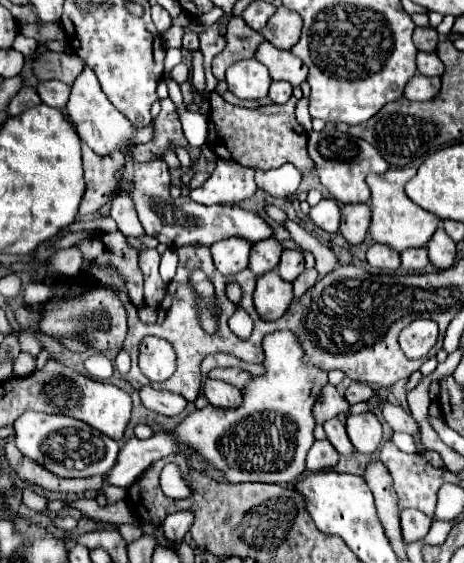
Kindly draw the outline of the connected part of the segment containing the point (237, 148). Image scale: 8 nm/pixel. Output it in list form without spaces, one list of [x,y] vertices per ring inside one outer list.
[[[217,92],[209,96],[211,112],[213,112],[213,142],[211,142],[211,112],[209,112],[209,136],[207,146],[217,154],[217,158],[233,160],[241,166],[253,170],[271,170],[283,164],[293,164],[299,172],[315,170],[315,164],[307,156],[307,132],[295,120],[295,104],[297,98],[291,96],[287,104],[269,104],[255,110],[233,106],[225,102]]]

